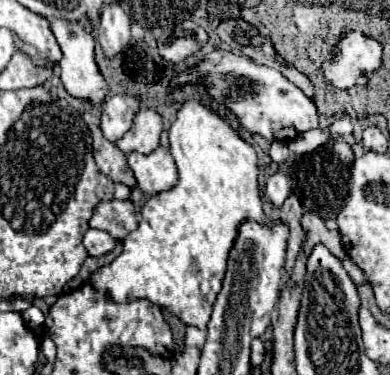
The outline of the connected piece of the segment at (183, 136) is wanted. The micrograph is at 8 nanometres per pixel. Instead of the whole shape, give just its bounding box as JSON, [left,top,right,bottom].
[89,98,269,330]

